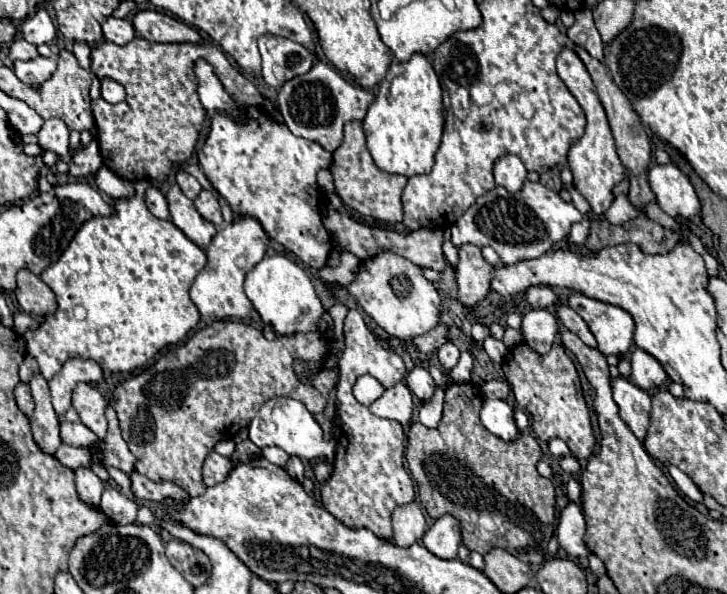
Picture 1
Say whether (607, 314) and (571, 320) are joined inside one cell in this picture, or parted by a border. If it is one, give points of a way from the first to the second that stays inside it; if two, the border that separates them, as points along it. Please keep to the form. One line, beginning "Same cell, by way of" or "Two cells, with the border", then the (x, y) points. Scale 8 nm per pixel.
Two cells, with the border (568, 306), (584, 319), (586, 325), (588, 325), (596, 338), (598, 348)

